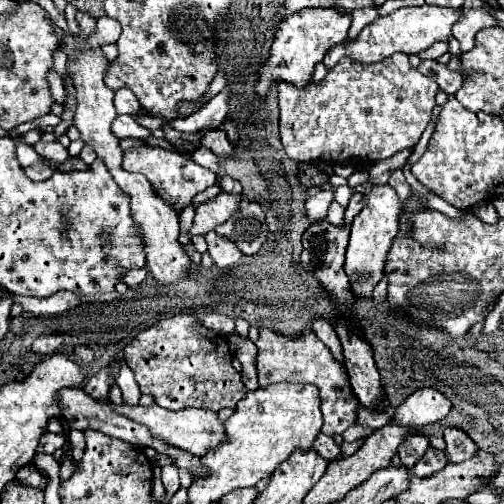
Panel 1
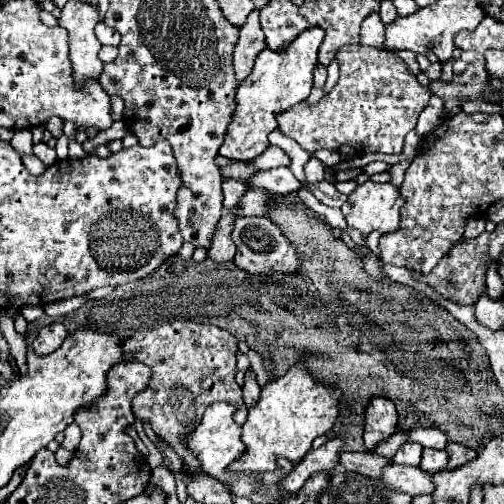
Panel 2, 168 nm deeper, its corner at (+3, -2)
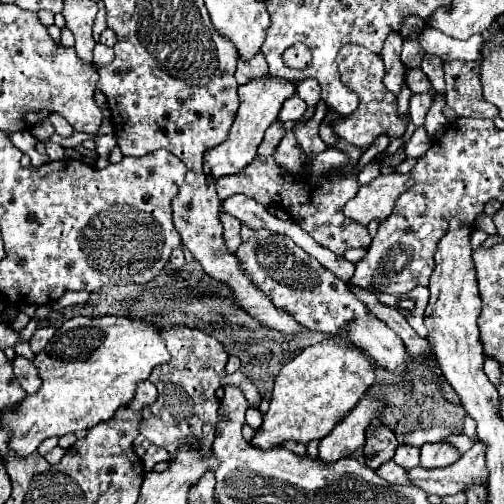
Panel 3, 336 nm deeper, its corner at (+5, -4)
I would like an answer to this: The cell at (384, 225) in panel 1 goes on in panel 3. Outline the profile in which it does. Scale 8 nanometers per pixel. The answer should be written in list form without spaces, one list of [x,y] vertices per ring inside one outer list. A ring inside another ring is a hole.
[[[387,174],[377,176],[369,184],[361,186],[359,192],[345,204],[345,216],[357,224],[369,226],[369,222],[383,222],[391,216],[397,198],[413,186],[409,174]]]

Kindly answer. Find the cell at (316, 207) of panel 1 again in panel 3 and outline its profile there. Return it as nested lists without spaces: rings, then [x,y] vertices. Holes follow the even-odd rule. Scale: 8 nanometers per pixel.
[[[373,160],[371,164],[367,164],[367,166],[357,174],[357,182],[359,182],[359,186],[369,184],[377,174],[379,174],[379,164],[377,164],[377,160]]]

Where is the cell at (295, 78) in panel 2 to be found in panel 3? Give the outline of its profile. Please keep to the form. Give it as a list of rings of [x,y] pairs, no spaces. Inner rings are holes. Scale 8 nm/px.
[[[267,74],[263,78],[253,78],[247,84],[239,86],[241,106],[239,106],[235,122],[231,126],[229,138],[221,146],[215,146],[213,150],[209,150],[205,170],[211,172],[213,178],[221,178],[221,176],[227,176],[227,174],[235,174],[237,170],[247,166],[257,156],[257,148],[263,142],[265,130],[277,120],[283,102],[287,98],[291,98],[293,94],[297,94],[295,82],[285,80],[285,78],[277,78],[277,76],[271,76],[271,74]]]

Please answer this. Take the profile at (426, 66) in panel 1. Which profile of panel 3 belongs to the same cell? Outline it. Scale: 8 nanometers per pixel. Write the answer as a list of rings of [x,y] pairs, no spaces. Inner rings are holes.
[[[445,62],[445,84],[447,84],[447,106],[457,116],[471,118],[495,118],[497,106],[483,98],[481,88],[481,62]]]

